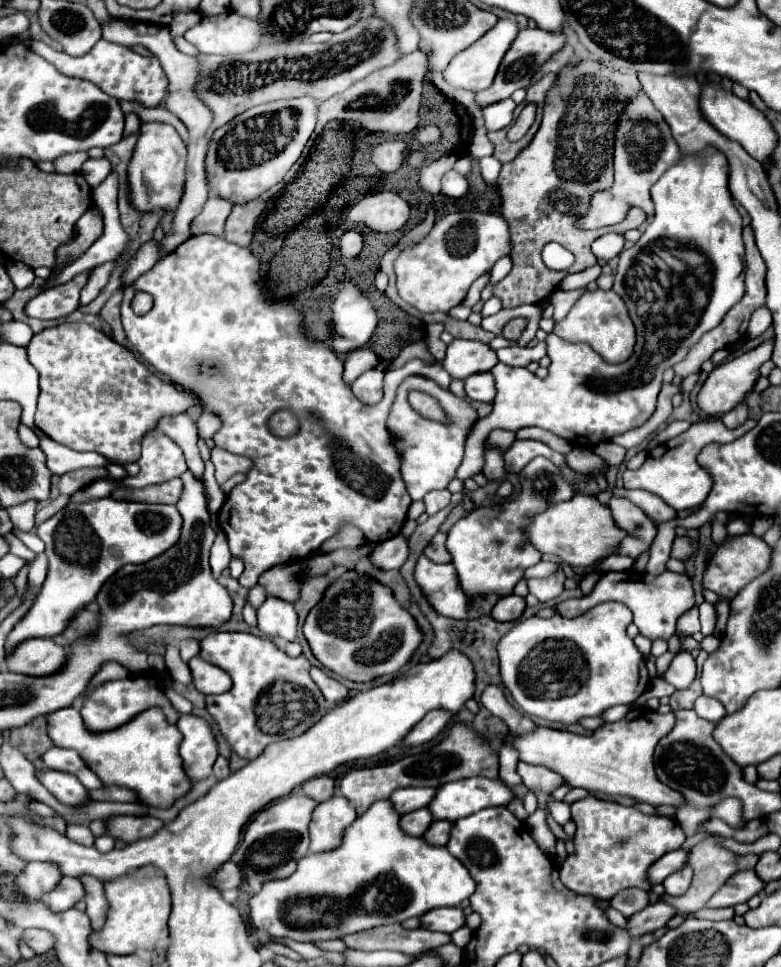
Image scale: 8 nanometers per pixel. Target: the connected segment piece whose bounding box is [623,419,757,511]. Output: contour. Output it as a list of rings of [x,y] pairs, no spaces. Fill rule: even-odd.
[[[721,419],[693,423],[685,433],[651,449],[647,453],[645,463],[637,471],[625,471],[623,485],[625,485],[625,489],[647,489],[649,493],[655,493],[667,505],[671,505],[675,511],[683,511],[683,509],[701,505],[713,487],[713,479],[711,479],[711,475],[707,475],[707,469],[703,469],[697,463],[699,451],[711,443],[721,443],[721,445],[731,443],[731,441],[739,439],[743,433],[747,433],[749,429],[753,429],[755,423],[757,423],[755,419],[747,419],[743,425],[739,425],[735,429],[727,429]]]

